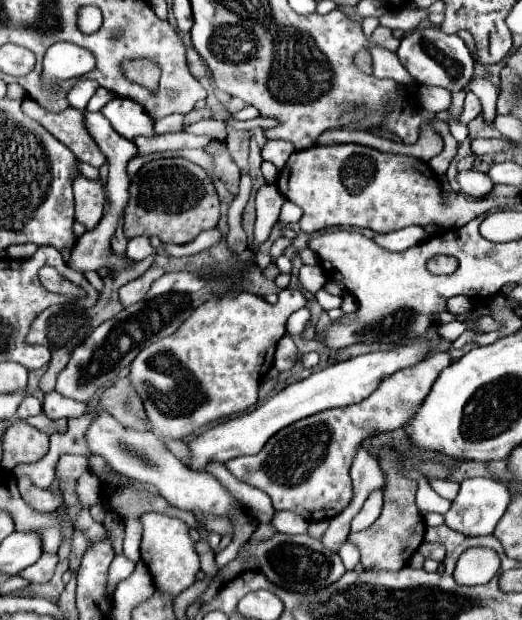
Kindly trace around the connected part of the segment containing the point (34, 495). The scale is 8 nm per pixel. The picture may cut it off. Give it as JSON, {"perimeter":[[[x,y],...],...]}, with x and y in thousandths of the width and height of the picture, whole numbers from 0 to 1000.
{"perimeter":[[[38,769],[34,773],[34,789],[38,789],[38,798],[42,805],[65,821],[65,824],[77,824],[77,827],[100,827],[107,824],[107,815],[119,811],[119,798],[100,798],[92,795],[92,789],[73,789],[65,785],[54,769]]]}

